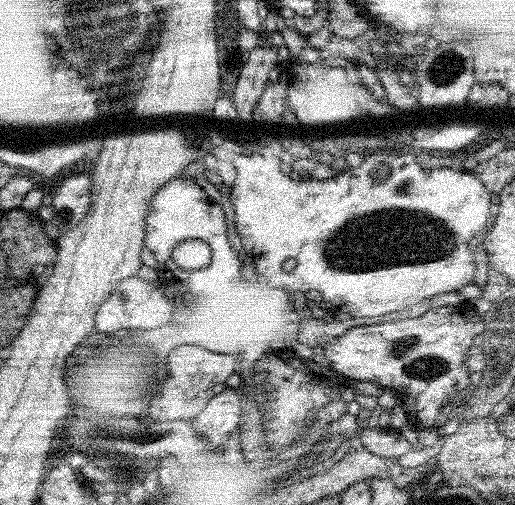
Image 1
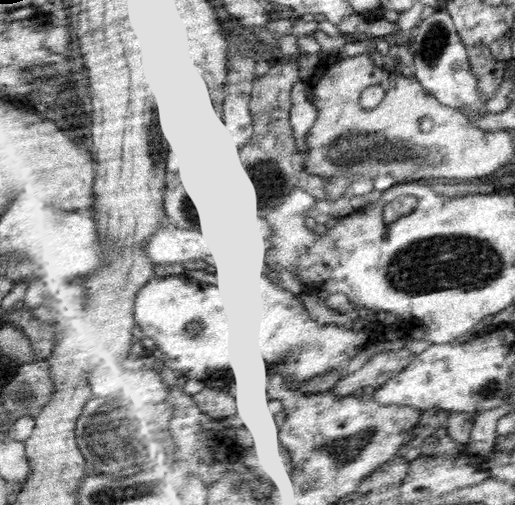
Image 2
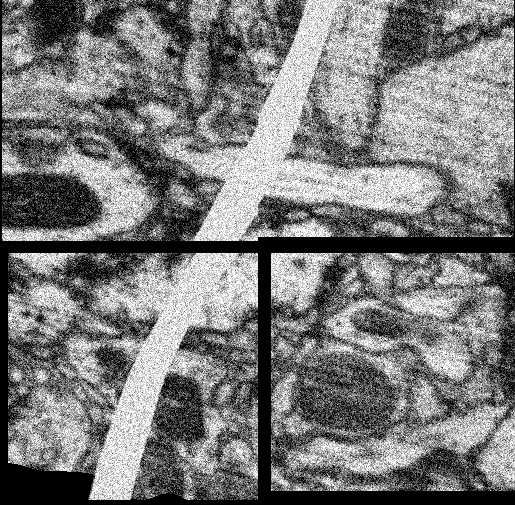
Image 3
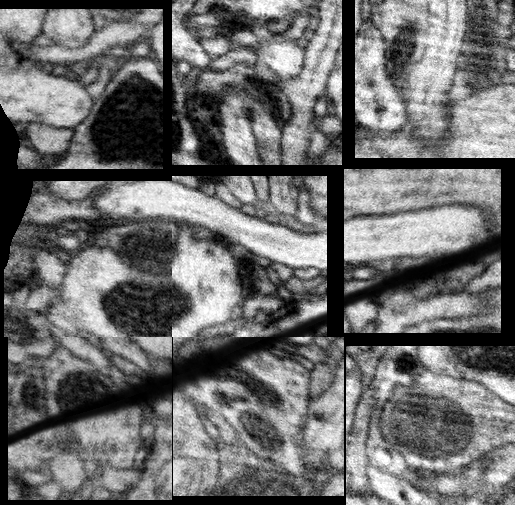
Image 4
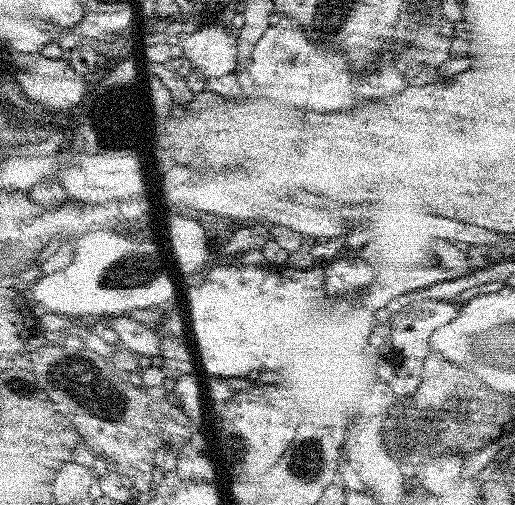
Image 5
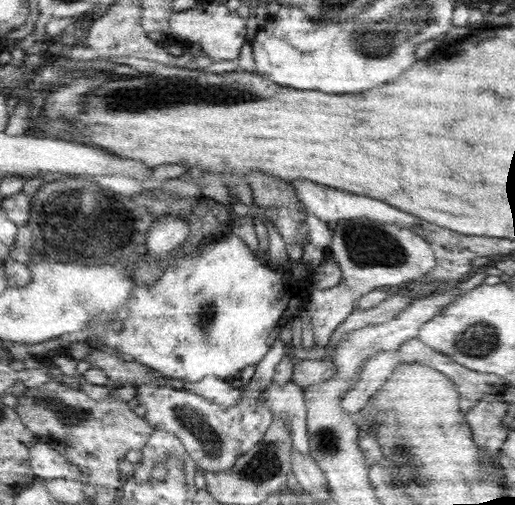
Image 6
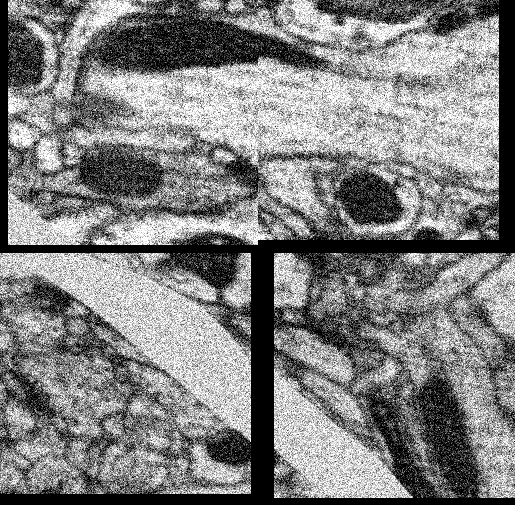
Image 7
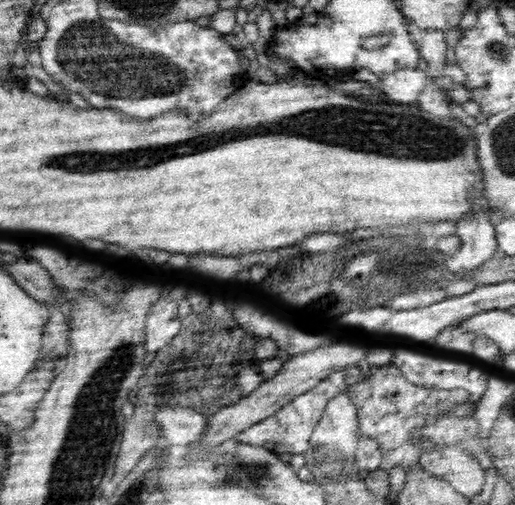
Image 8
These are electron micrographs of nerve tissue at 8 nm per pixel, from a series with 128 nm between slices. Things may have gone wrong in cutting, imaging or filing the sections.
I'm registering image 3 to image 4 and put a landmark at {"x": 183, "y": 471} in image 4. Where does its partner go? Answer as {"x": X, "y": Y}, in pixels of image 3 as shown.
{"x": 54, "y": 437}

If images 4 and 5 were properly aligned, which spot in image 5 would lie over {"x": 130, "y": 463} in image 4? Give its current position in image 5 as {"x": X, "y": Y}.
{"x": 138, "y": 481}

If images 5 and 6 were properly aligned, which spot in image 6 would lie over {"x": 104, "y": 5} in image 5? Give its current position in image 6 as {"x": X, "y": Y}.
{"x": 54, "y": 6}

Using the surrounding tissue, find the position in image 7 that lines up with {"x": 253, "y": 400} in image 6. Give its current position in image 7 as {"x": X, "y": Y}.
{"x": 294, "y": 343}

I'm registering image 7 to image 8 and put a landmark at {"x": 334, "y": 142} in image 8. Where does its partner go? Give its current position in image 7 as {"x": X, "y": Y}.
{"x": 203, "y": 61}

